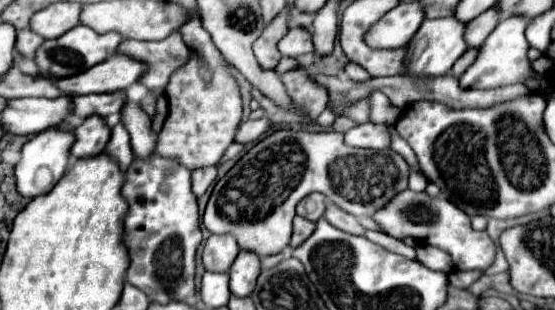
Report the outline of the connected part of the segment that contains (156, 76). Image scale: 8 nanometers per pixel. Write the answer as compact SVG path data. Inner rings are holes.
M174 32L174 36L160 42L124 40L118 46L118 52L138 56L138 60L146 60L146 64L150 64L150 72L146 72L146 78L142 78L140 82L148 86L150 92L158 94L164 94L172 72L176 72L190 60L190 48L182 40L180 32Z

